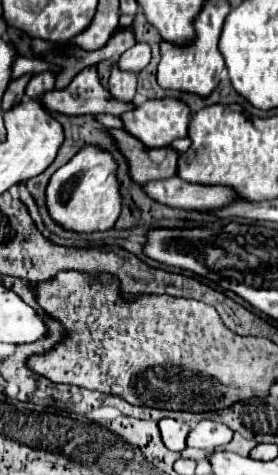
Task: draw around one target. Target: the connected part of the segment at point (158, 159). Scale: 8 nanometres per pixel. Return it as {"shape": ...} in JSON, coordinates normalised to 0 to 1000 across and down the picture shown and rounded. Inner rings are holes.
{"shape":[[[385,274],[414,295],[428,320],[450,328],[464,345],[464,371],[493,387],[522,387],[536,379],[586,379],[629,371],[637,362],[637,320],[615,312],[529,316],[514,299],[457,282],[450,274]]]}

